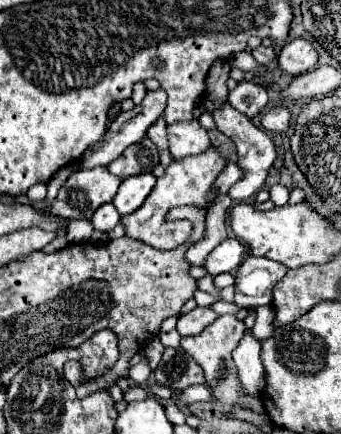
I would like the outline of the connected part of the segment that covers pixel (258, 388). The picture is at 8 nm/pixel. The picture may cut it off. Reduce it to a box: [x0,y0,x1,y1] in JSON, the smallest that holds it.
[234,309,264,397]

